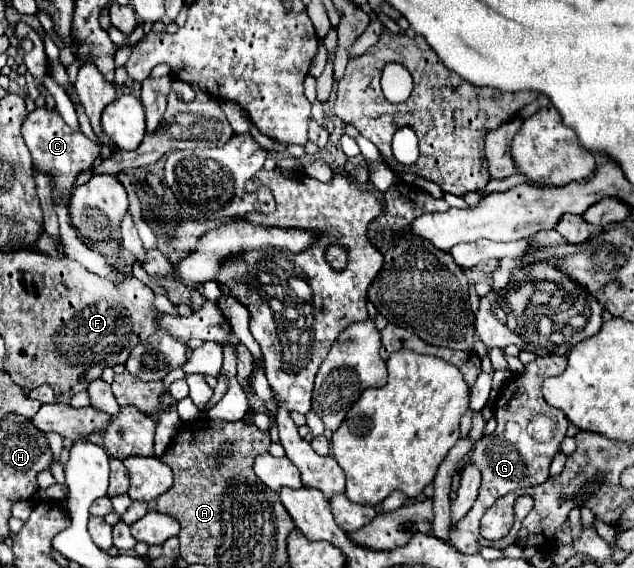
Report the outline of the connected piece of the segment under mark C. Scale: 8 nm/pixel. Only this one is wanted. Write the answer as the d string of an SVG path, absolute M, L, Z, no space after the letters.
M36 107L34 111L28 111L28 119L24 119L24 127L22 127L22 137L26 141L26 147L32 153L34 167L54 177L54 193L52 193L54 199L66 193L76 181L78 173L90 169L94 165L94 159L100 153L98 143L90 141L86 135L78 131L72 131L58 115L58 111L48 111L46 107Z

